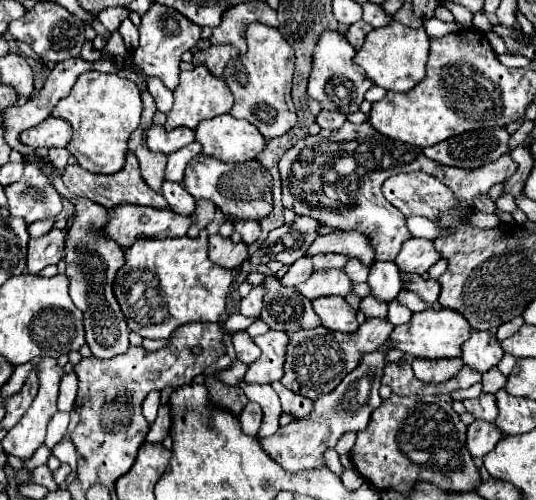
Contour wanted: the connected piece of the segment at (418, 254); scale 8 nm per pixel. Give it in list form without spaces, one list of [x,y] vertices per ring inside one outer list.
[[[409,238],[403,246],[401,252],[395,260],[399,270],[403,272],[415,272],[415,274],[425,274],[441,254],[435,250],[435,244],[425,238]]]

